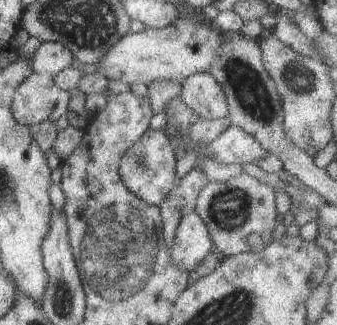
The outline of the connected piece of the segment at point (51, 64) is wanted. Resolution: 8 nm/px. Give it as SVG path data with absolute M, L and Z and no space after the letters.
M45 41L30 57L30 68L37 75L51 74L55 76L64 69L70 68L73 59L75 58L63 44Z

